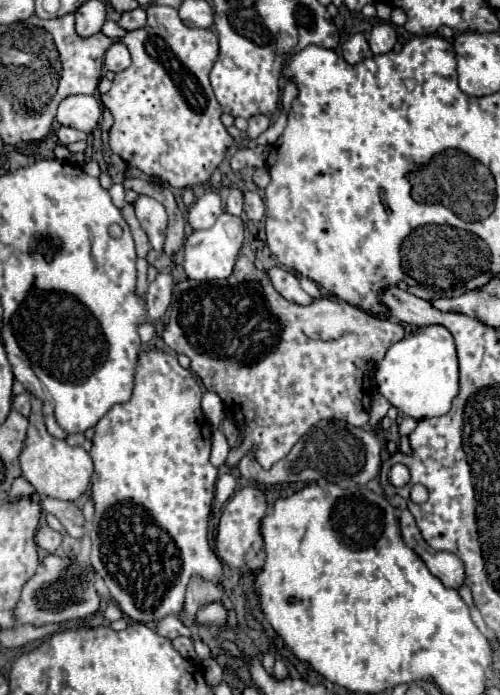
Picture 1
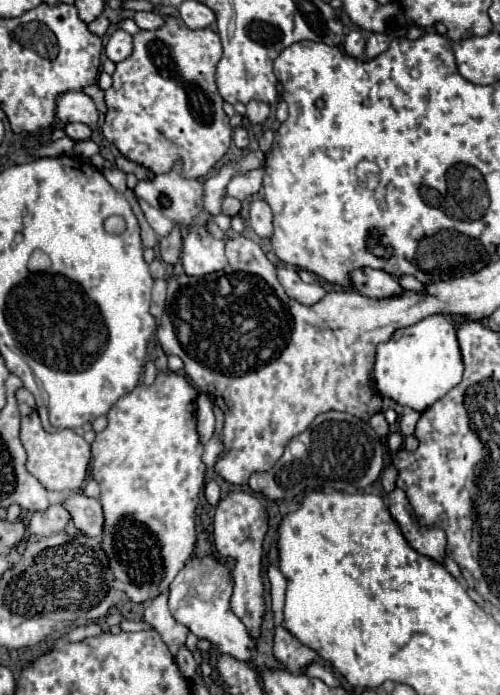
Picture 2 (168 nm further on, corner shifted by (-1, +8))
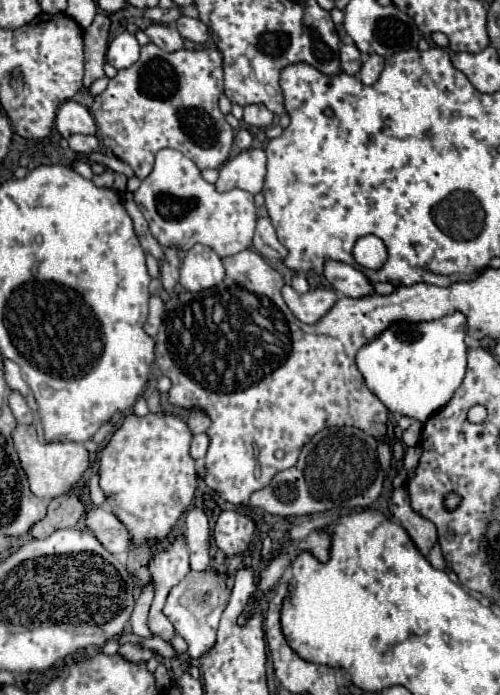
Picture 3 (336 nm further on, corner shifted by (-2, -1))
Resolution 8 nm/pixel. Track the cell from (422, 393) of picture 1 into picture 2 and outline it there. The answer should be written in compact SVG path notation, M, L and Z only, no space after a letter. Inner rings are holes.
M433 314L409 328L401 328L393 334L391 340L377 346L373 371L377 391L381 396L417 412L427 410L439 398L443 398L461 382L461 376L463 362L455 328L447 318L443 318L443 314Z

